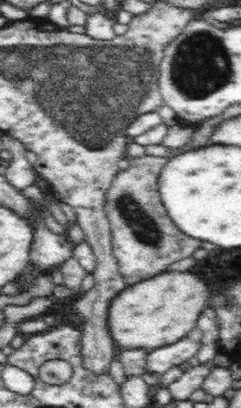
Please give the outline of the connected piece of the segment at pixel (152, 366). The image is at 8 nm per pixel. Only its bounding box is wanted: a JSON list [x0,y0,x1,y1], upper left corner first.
[140,335,200,386]

